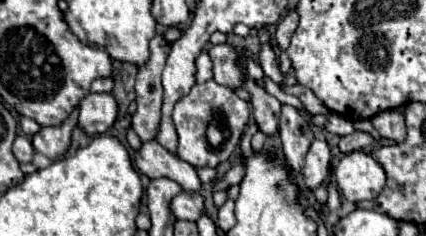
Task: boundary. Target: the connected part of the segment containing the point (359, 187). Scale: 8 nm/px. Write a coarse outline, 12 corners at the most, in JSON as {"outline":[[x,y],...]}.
{"outline":[[361,150],[339,160],[339,192],[353,204],[385,188],[385,170]]}

